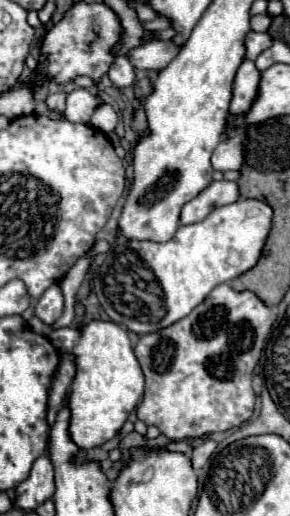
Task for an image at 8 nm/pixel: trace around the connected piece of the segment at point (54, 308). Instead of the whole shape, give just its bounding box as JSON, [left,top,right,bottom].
[35,283,63,323]

